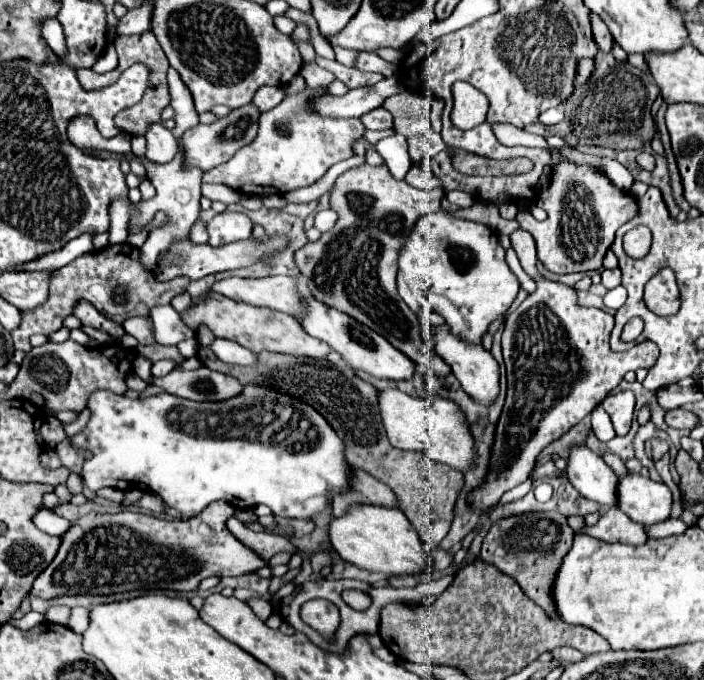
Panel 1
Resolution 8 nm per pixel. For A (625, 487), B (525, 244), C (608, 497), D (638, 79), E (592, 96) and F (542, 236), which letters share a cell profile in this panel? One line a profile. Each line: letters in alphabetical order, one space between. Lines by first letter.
A
B
C
D E
F

